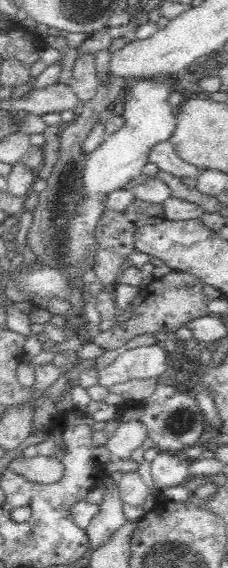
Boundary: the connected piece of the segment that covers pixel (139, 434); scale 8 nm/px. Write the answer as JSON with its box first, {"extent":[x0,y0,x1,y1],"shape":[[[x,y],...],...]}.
{"extent":[106,421,149,460],"shape":[[[124,421],[106,444],[114,460],[131,460],[132,453],[149,438],[149,430],[140,421]]]}

